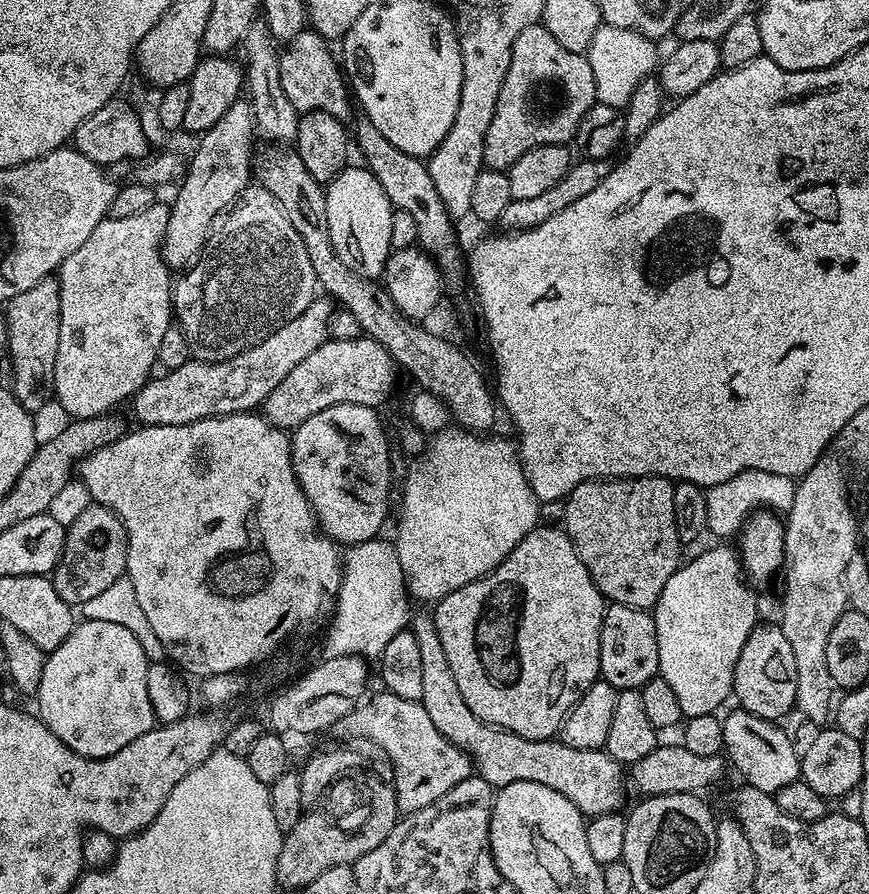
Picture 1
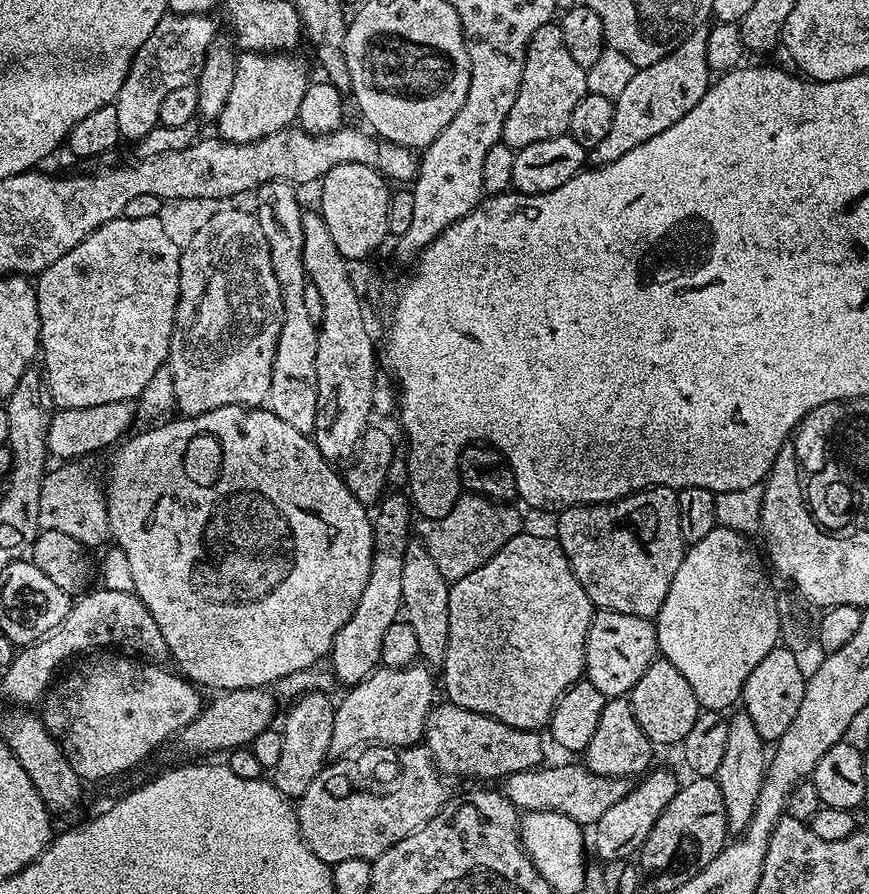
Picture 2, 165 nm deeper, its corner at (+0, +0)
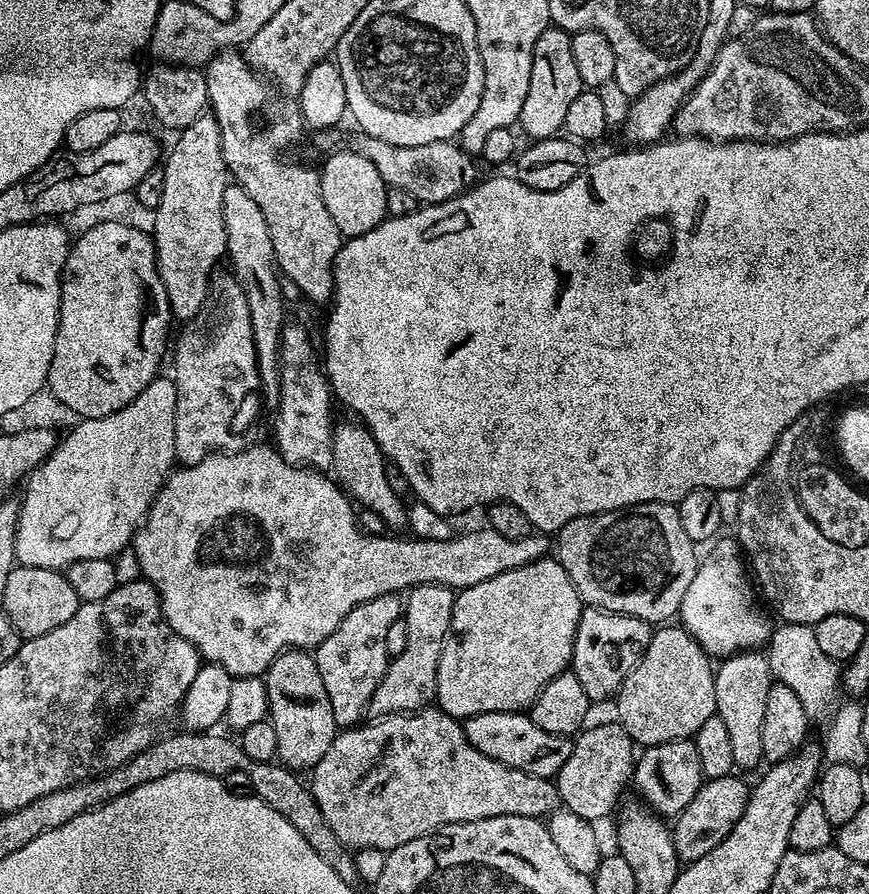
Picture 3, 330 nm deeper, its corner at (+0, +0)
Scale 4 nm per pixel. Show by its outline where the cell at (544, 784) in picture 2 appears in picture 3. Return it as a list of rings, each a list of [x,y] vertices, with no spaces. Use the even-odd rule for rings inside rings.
[[[438,706],[421,708],[419,712],[406,712],[399,716],[382,716],[371,722],[361,723],[351,730],[337,731],[334,742],[330,742],[330,750],[326,750],[326,754],[322,754],[322,758],[316,763],[315,768],[311,769],[310,776],[312,776],[310,787],[318,802],[318,810],[322,810],[322,818],[326,818],[330,830],[334,830],[334,834],[338,834],[338,842],[342,842],[350,850],[377,848],[387,854],[398,846],[406,846],[406,842],[419,836],[427,836],[428,833],[436,831],[446,824],[478,822],[482,818],[498,818],[499,816],[544,818],[561,807],[560,795],[555,783],[549,777],[526,774],[522,770],[514,770],[510,766],[506,766],[494,758],[486,758],[486,754],[482,754],[478,750],[474,750],[474,746],[470,746],[464,733],[463,723],[457,717],[442,711]]]

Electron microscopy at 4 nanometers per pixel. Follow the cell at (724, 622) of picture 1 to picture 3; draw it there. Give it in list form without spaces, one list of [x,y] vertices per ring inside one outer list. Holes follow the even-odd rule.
[[[722,536],[713,546],[711,555],[697,565],[694,581],[686,590],[678,616],[682,618],[681,625],[709,657],[727,658],[737,652],[753,651],[767,645],[772,625],[756,600],[757,593],[739,543],[733,537]]]

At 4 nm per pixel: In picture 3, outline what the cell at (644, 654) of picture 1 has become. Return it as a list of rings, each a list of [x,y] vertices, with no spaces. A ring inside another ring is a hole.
[[[585,607],[576,621],[576,637],[570,657],[570,671],[582,682],[589,701],[611,701],[619,692],[630,670],[640,661],[654,628],[647,620],[606,612],[602,608]]]

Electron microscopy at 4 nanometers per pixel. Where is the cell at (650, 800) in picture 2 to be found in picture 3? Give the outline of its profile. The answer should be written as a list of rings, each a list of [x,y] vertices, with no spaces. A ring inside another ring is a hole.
[[[675,740],[665,744],[653,744],[639,753],[636,766],[632,770],[631,783],[636,784],[636,792],[641,801],[647,804],[661,818],[675,818],[698,794],[706,777],[698,750],[692,740]]]

